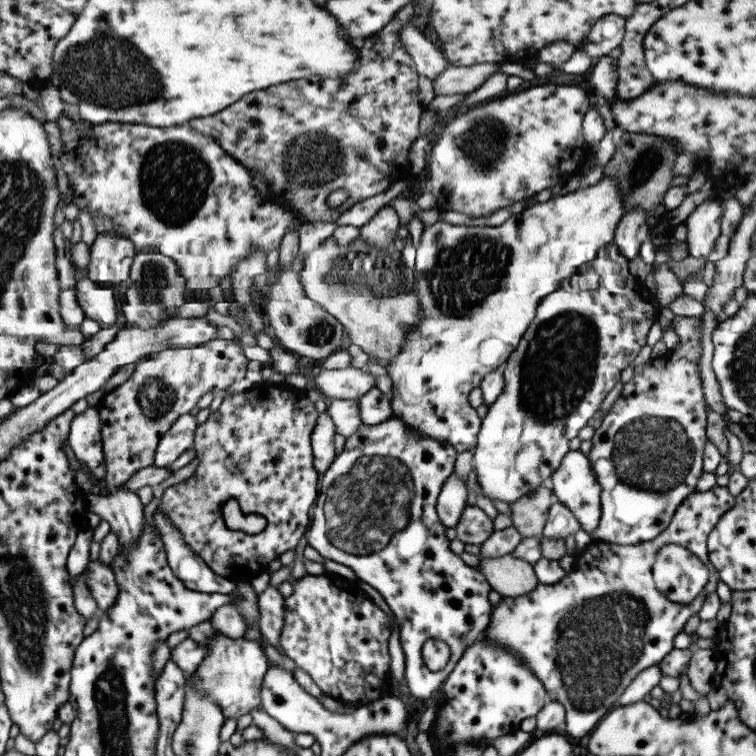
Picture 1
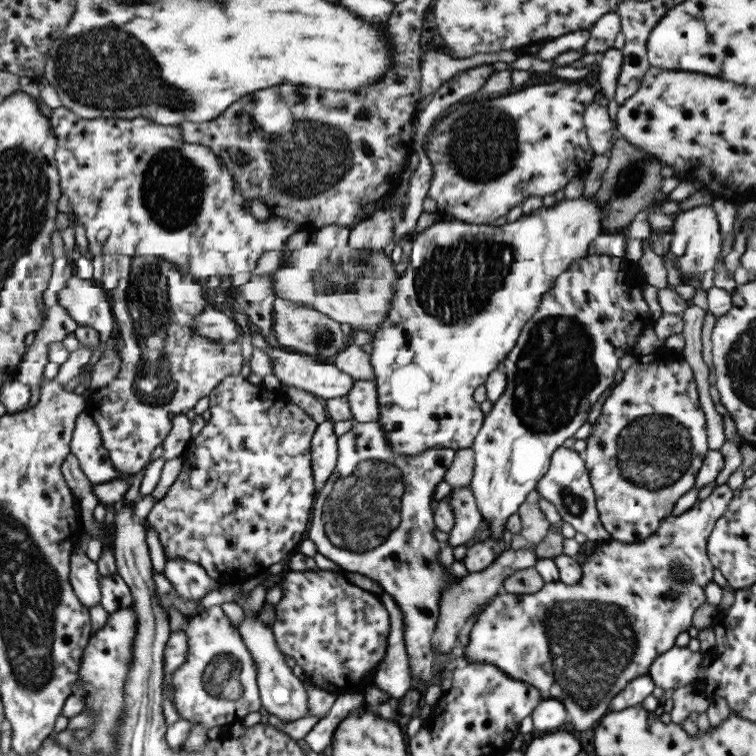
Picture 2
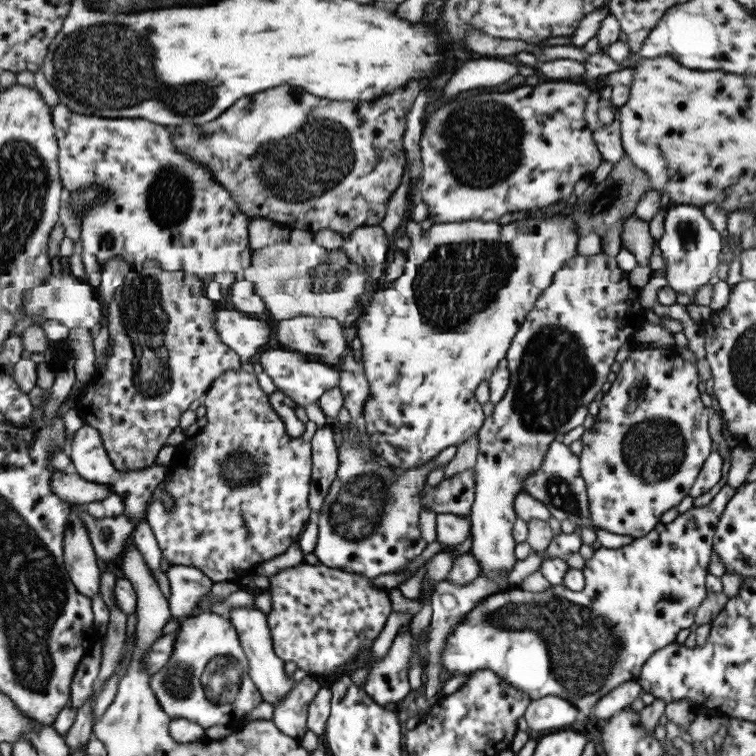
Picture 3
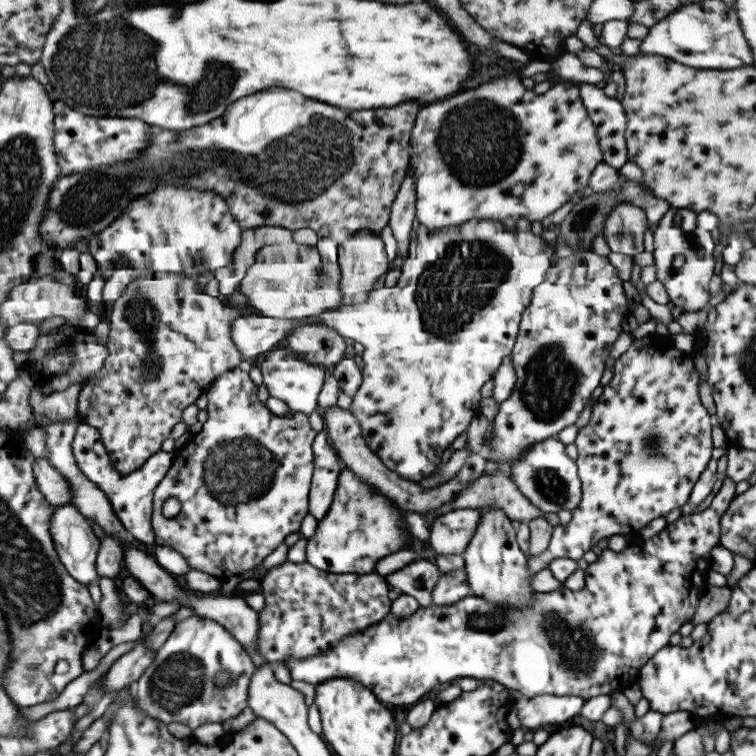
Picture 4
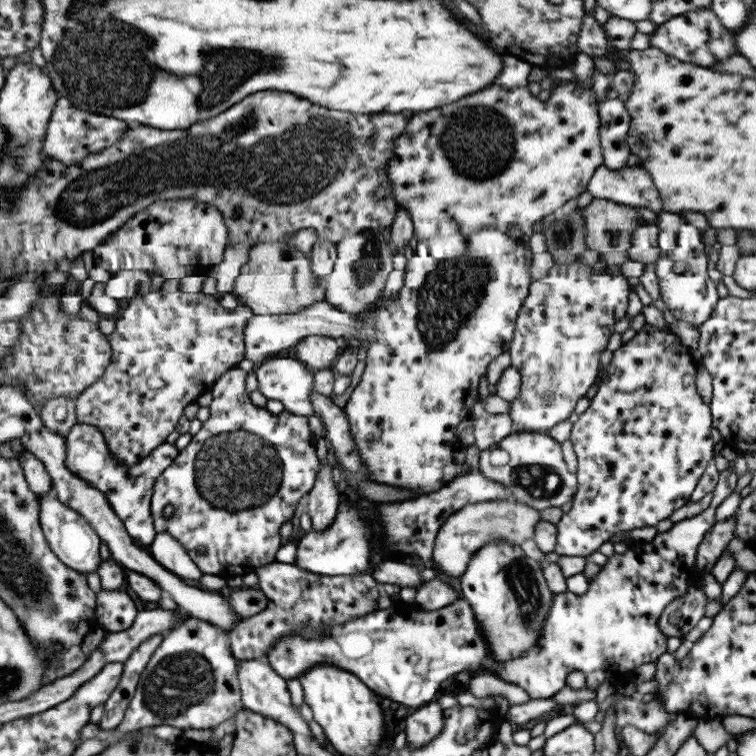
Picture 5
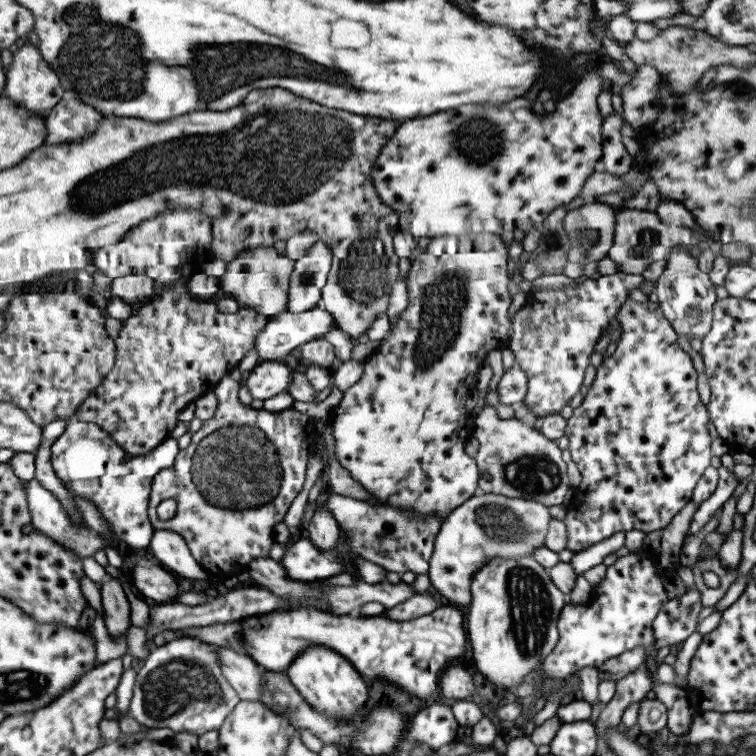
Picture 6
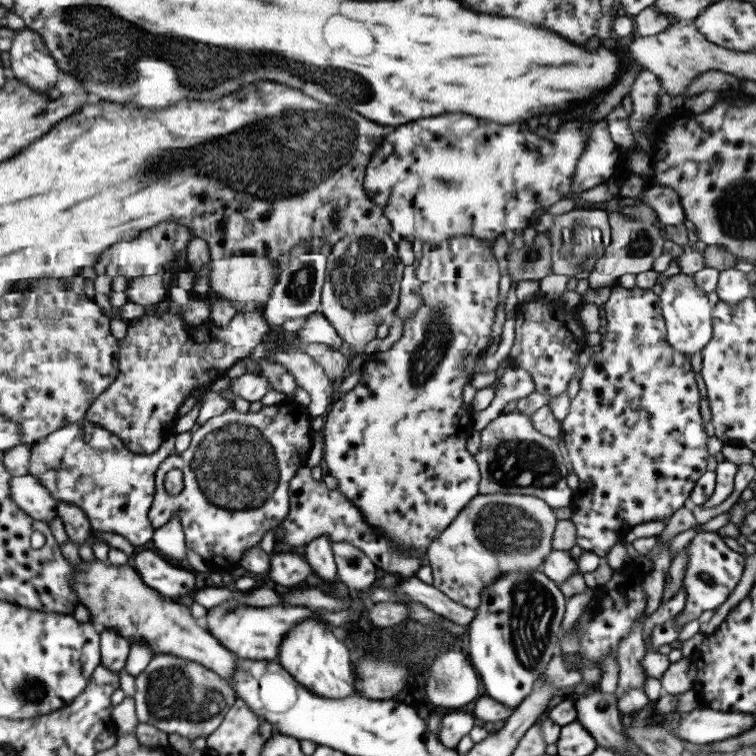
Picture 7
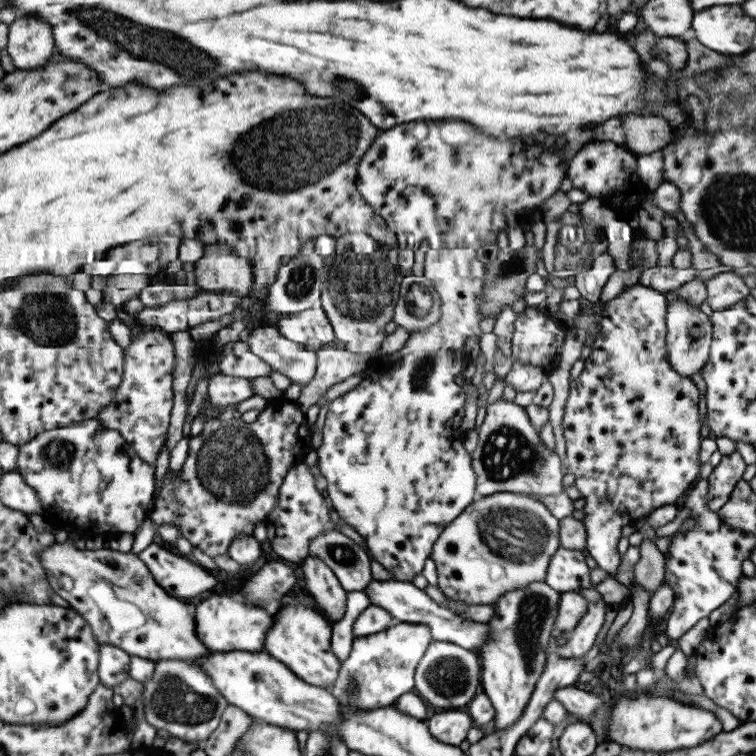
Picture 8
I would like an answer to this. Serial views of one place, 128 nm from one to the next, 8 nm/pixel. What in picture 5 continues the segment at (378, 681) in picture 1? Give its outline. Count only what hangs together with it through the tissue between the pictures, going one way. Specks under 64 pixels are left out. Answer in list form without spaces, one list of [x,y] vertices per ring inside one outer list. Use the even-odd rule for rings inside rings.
[[[274,561],[265,566],[259,566],[253,570],[259,581],[256,588],[266,596],[266,606],[262,612],[255,614],[253,617],[241,619],[237,625],[225,630],[226,640],[229,643],[231,654],[240,660],[264,659],[268,648],[276,643],[280,636],[290,635],[297,631],[302,631],[305,627],[311,630],[317,627],[327,628],[329,625],[343,624],[353,618],[367,616],[377,610],[377,583],[373,581],[371,574],[363,572],[357,575],[338,575],[338,576],[318,576],[311,572],[299,569],[295,564],[281,564]]]

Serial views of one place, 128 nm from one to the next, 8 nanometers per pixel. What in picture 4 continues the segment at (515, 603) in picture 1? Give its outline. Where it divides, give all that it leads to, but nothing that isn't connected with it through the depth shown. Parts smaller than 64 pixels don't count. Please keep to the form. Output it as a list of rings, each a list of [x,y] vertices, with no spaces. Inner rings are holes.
[[[726,476],[723,478],[722,484],[712,498],[709,506],[701,512],[697,514],[683,514],[675,521],[667,523],[659,533],[650,537],[649,540],[634,540],[621,552],[612,552],[607,548],[601,550],[601,554],[597,557],[597,560],[589,564],[589,567],[585,569],[584,586],[577,592],[571,592],[563,586],[559,586],[559,589],[551,592],[535,592],[532,600],[527,603],[527,607],[519,607],[519,610],[515,609],[515,607],[507,607],[507,605],[493,605],[493,603],[487,603],[482,598],[467,595],[451,605],[430,605],[427,608],[418,607],[411,616],[405,616],[405,618],[393,618],[388,613],[383,616],[381,622],[369,625],[359,632],[355,631],[348,634],[339,643],[326,651],[318,652],[316,655],[308,656],[304,659],[289,657],[283,659],[282,662],[287,667],[291,681],[303,681],[315,686],[321,684],[321,682],[325,682],[325,680],[331,680],[331,678],[347,678],[359,682],[359,684],[371,691],[376,696],[376,699],[383,704],[397,704],[397,706],[399,704],[405,706],[413,704],[413,702],[418,702],[426,698],[427,693],[433,686],[437,686],[437,684],[442,685],[443,683],[450,684],[456,679],[463,677],[473,678],[478,682],[483,680],[494,681],[499,685],[505,686],[505,689],[521,692],[526,699],[543,694],[551,694],[553,696],[580,696],[586,701],[591,697],[608,694],[609,690],[613,690],[614,692],[621,691],[623,688],[627,688],[633,684],[638,677],[640,668],[655,652],[669,645],[669,636],[677,632],[681,625],[690,622],[700,596],[708,587],[706,578],[710,565],[709,552],[719,543],[719,521],[722,512],[725,512],[730,500],[733,498],[734,486],[735,483]]]

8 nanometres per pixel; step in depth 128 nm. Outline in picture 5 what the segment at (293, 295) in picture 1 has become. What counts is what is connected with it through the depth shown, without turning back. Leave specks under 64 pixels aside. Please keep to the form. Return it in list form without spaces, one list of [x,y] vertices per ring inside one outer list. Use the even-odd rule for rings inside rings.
[[[305,336],[305,339],[295,344],[295,356],[307,368],[318,371],[330,368],[344,347],[346,340],[342,338]]]

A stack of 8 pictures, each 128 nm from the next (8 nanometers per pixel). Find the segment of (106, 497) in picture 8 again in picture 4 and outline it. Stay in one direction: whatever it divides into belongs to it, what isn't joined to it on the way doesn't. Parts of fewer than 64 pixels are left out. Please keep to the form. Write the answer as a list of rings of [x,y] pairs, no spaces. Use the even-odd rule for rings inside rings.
[[[78,424],[70,447],[78,469],[87,480],[96,484],[96,487],[105,493],[114,515],[119,519],[123,528],[136,541],[148,545],[153,544],[154,536],[150,523],[152,494],[157,483],[170,467],[172,453],[161,449],[156,450],[136,471],[124,475],[113,468],[108,452],[102,445],[97,428],[93,428],[88,424]]]

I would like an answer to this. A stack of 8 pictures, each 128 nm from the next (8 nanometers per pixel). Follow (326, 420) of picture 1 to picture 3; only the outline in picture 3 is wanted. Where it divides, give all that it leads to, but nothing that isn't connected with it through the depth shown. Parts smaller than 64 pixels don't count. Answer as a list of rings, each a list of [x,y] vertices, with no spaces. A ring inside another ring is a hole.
[[[331,423],[318,428],[310,440],[311,470],[308,507],[312,516],[321,508],[323,497],[329,490],[338,467],[338,439]]]

